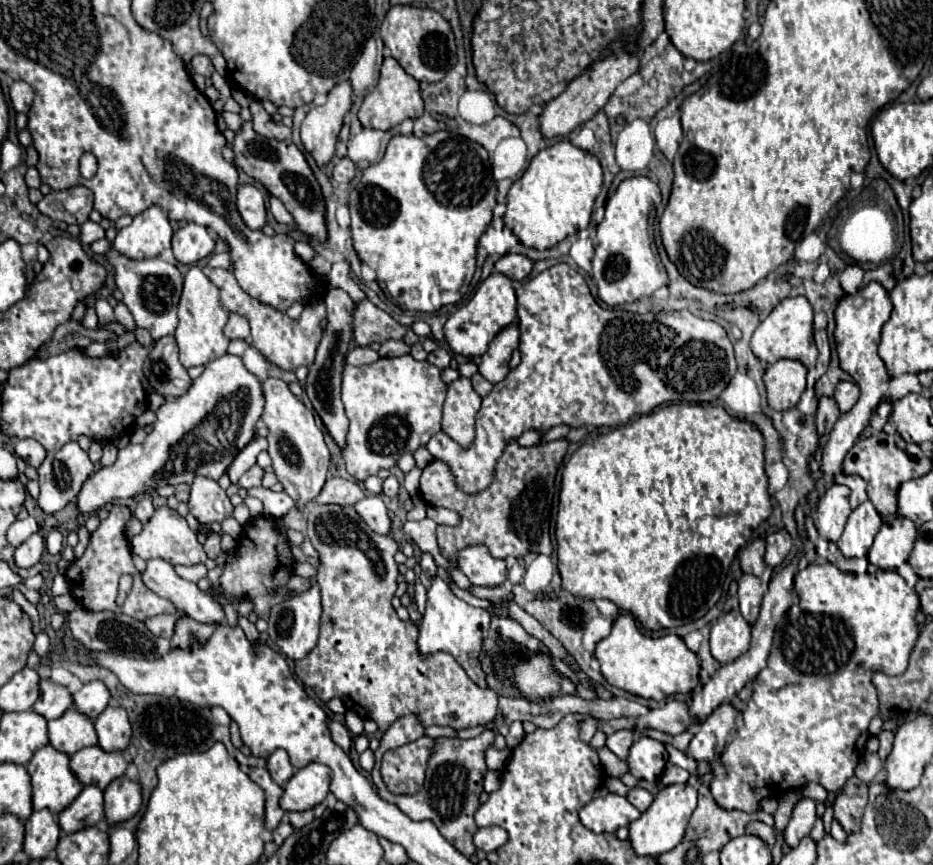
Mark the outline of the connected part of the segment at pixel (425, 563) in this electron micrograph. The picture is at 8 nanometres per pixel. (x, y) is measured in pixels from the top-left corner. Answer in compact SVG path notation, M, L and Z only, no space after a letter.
M422 554L422 558L420 558L420 568L422 568L420 582L428 588L430 582L432 582L432 578L436 576L436 564L434 564L434 560L432 560L430 554Z

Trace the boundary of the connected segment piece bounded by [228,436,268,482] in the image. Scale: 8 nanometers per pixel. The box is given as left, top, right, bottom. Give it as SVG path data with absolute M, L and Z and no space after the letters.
M254 438L244 450L240 450L240 454L234 458L234 462L228 468L228 476L232 482L236 482L248 468L252 468L256 464L256 456L260 452L264 452L268 448L268 440L266 438Z

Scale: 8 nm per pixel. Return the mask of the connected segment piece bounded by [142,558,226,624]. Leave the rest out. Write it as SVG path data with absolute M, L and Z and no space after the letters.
M162 558L148 560L146 570L142 572L142 582L158 596L168 598L178 610L186 612L196 622L220 624L226 620L224 610L210 592L202 592L196 584L180 578L172 564Z

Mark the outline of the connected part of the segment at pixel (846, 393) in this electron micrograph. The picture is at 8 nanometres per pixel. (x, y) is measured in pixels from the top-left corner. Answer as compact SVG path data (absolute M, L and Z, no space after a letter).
M842 380L842 382L836 386L836 392L834 392L834 398L836 398L836 402L838 402L840 412L848 412L848 410L856 404L858 396L860 396L858 386L856 386L854 382L848 382L848 380Z

